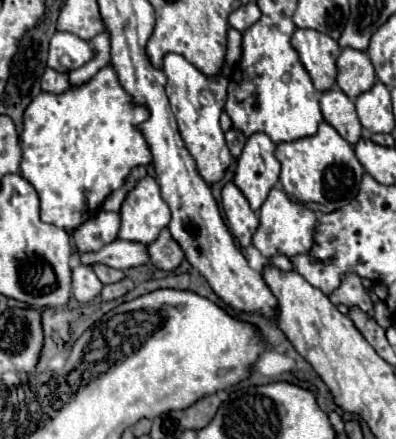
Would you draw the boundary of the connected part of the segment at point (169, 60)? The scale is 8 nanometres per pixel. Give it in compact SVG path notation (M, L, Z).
M176 53L164 55L162 69L168 77L166 95L170 99L174 115L176 115L180 135L182 135L190 155L194 157L200 175L204 177L206 183L220 181L232 161L232 155L224 141L224 131L220 129L220 113L222 113L224 101L226 101L228 79L220 77L220 75L208 77L202 71L198 71L188 59L184 59L182 55L176 55Z

